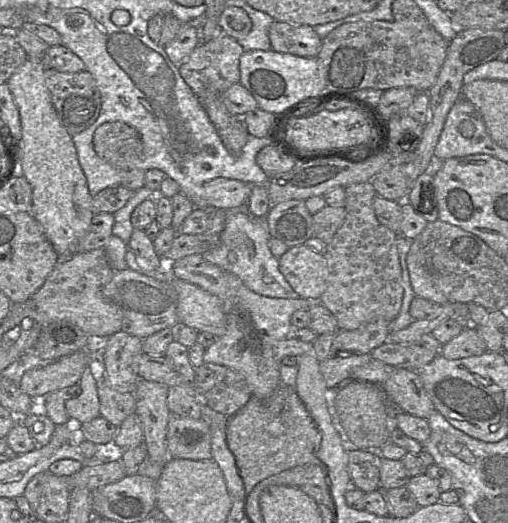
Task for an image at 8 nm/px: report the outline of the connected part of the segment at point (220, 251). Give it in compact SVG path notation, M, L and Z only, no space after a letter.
M227 209L225 227L220 233L220 242L212 250L202 254L205 261L238 276L251 291L270 298L297 299L293 290L279 270L279 258L269 248L269 226L267 218L255 218L243 209Z

